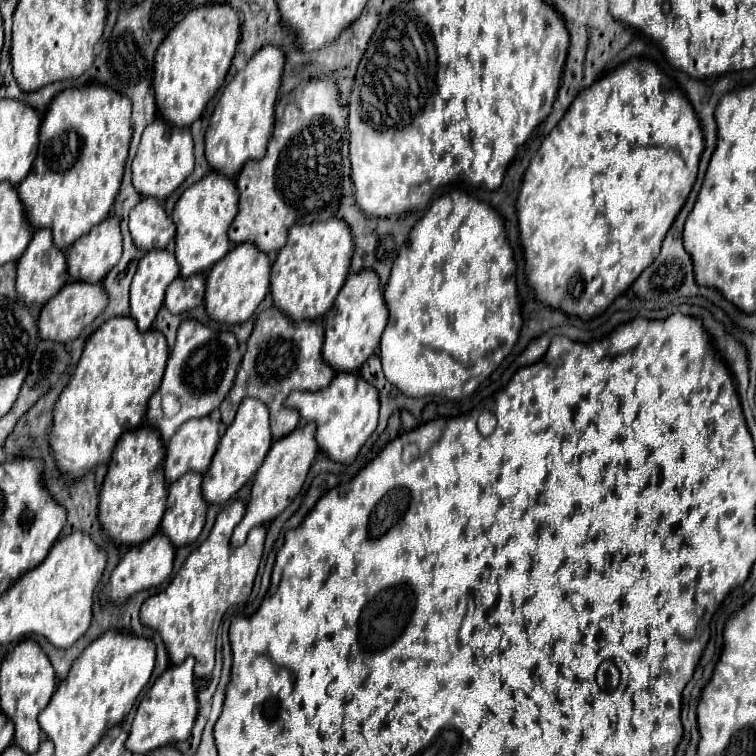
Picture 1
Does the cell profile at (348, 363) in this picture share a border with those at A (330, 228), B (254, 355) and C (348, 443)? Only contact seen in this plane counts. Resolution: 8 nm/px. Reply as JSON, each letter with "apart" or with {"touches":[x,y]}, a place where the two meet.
{"A":{"touches":[336,296]},"B":{"touches":[321,349]},"C":{"touches":[347,372]}}

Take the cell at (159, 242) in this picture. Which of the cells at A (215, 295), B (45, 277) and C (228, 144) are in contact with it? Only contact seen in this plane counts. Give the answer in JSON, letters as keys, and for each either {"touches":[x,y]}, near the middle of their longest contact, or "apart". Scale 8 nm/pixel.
{"A":"apart","B":"apart","C":"apart"}

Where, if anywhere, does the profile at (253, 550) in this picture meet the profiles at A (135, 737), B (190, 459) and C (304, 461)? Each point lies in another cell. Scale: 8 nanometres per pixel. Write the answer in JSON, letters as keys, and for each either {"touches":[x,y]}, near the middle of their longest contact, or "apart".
{"A":{"touches":[184,660]},"B":"apart","C":{"touches":[237,524]}}

